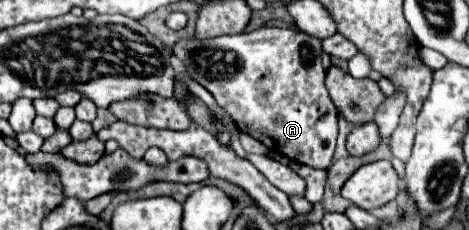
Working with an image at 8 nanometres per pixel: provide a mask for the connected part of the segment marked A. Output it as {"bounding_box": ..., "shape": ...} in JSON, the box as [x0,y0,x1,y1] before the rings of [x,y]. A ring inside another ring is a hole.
{"bounding_box":[176,27,338,169],"shape":[[[260,27],[252,33],[222,35],[214,39],[184,39],[176,43],[176,55],[186,65],[194,81],[206,87],[214,99],[234,117],[242,133],[252,135],[268,149],[276,149],[284,157],[310,167],[328,169],[332,163],[336,137],[338,137],[338,111],[324,87],[320,39],[298,29]]]}

